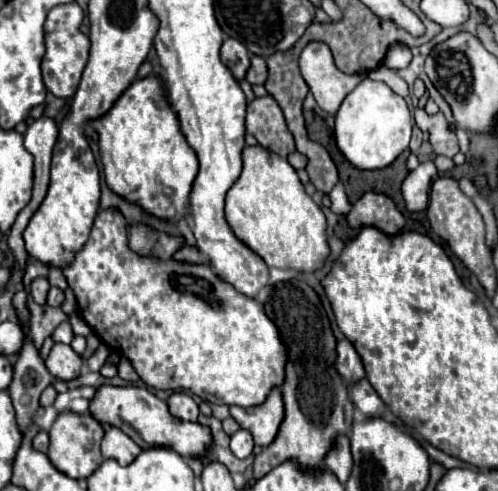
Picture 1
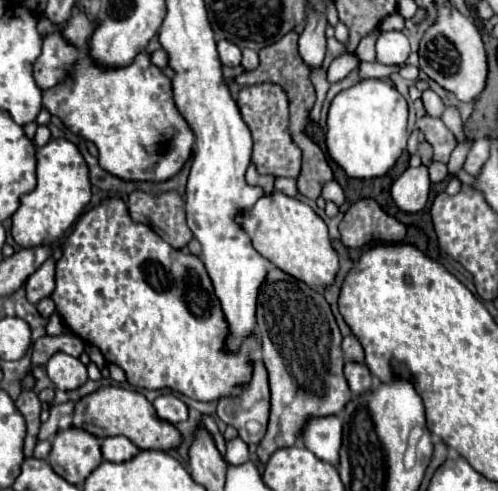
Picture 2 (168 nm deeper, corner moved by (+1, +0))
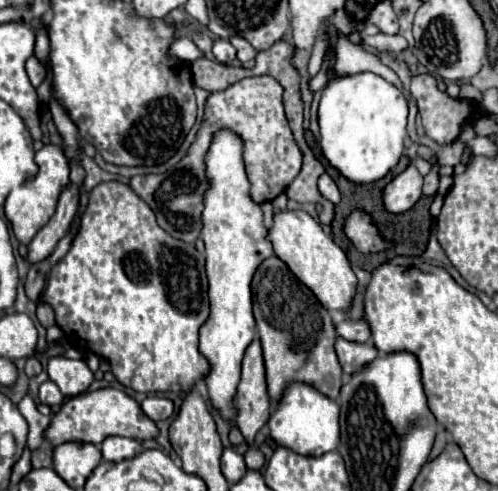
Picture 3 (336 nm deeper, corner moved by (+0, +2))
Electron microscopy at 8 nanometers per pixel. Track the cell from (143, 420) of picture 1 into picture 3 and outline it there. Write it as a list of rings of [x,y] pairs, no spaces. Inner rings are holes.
[[[101,388],[95,392],[85,392],[81,396],[69,398],[59,412],[53,414],[51,424],[45,428],[43,438],[51,442],[51,446],[59,446],[65,442],[89,442],[101,444],[107,436],[127,436],[135,440],[147,440],[157,436],[157,426],[151,418],[147,418],[141,406],[117,388]]]

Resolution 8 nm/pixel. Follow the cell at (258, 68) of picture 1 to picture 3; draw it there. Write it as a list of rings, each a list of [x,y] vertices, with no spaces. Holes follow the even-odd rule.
[[[235,36],[233,40],[231,40],[231,44],[237,48],[237,58],[241,60],[241,62],[247,62],[247,60],[253,60],[255,58],[255,48],[245,40],[245,38],[241,38],[241,36]]]

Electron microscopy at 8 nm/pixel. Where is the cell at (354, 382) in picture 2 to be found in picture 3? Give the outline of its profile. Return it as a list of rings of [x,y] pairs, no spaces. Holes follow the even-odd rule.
[[[337,336],[337,340],[335,340],[335,352],[337,352],[337,358],[341,362],[341,368],[343,368],[345,376],[351,376],[361,366],[375,360],[377,354],[379,354],[377,348],[373,346],[373,342],[357,344],[357,342],[349,342],[341,336]]]

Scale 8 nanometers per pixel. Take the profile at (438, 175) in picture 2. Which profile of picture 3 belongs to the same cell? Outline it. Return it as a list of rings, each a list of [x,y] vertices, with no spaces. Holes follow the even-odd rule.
[[[439,164],[433,166],[433,172],[429,172],[425,176],[425,182],[423,182],[423,194],[425,196],[433,196],[437,192],[437,186],[439,186],[439,174],[437,174],[437,168]]]

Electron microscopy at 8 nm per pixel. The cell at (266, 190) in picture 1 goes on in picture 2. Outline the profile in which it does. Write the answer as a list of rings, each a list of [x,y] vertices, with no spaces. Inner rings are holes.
[[[272,190],[272,194],[262,194],[252,208],[242,210],[236,222],[246,230],[254,248],[286,274],[308,282],[312,288],[332,284],[338,272],[338,254],[330,244],[326,222],[302,200]]]

